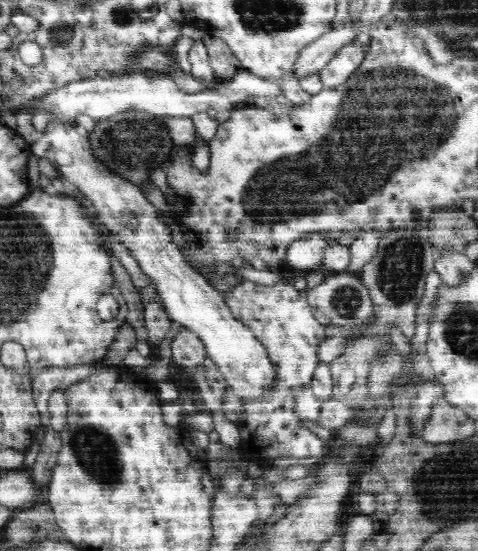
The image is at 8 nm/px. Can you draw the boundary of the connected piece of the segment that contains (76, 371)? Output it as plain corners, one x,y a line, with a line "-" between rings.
73,365
71,368
66,367
47,367
41,369
39,375
33,379
33,400
35,407
39,411
40,423
51,430
50,413
48,412
48,401
50,395
55,390
66,390
73,383
77,383
77,379
85,379
89,375
95,374
95,369
90,365

